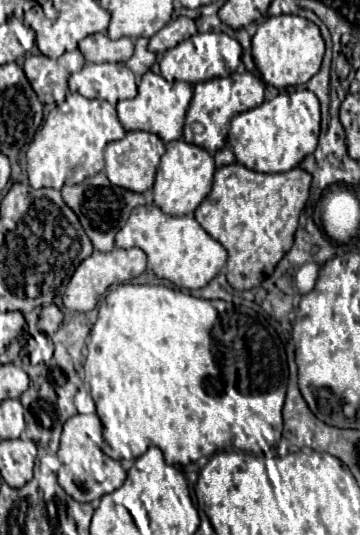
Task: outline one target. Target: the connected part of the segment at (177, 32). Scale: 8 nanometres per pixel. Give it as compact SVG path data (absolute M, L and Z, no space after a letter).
M180 16L176 20L170 20L160 32L156 32L150 38L150 50L152 52L166 52L168 48L174 48L180 44L180 40L188 40L188 36L194 36L198 32L196 22L188 16Z

